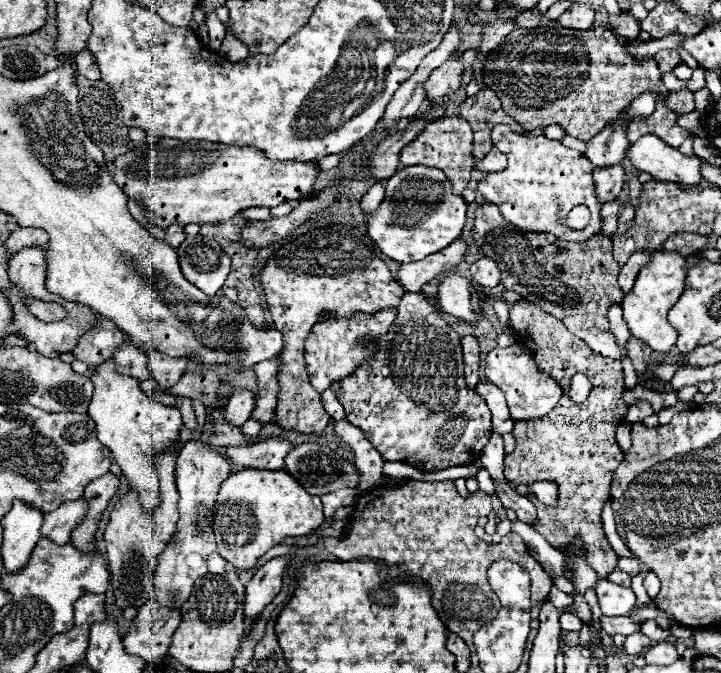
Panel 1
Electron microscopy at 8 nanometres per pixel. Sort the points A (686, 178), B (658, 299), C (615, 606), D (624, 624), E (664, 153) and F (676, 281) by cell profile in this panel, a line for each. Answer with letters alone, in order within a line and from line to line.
A E
B F
C
D

